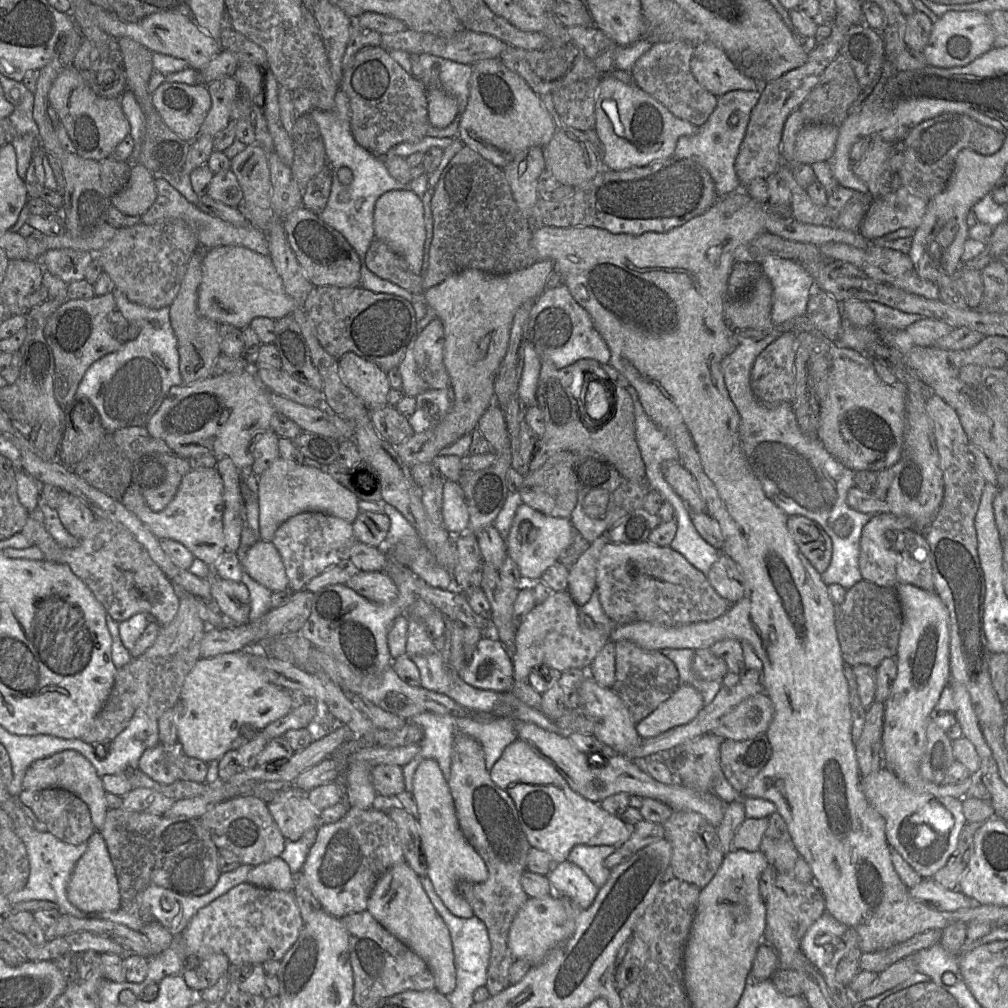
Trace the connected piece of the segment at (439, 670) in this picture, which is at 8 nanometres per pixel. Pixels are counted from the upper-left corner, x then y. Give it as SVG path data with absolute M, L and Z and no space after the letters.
M442 653L414 655L411 659L419 669L423 688L447 695L468 711L493 714L500 697L509 696L509 693L482 690L467 684L446 664Z

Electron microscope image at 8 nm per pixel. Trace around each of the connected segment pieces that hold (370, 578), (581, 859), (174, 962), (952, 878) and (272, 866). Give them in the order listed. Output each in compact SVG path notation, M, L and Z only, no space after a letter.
M359 571L345 585L376 604L390 604L398 598L398 587L384 572Z
M579 844L571 849L567 861L578 866L591 882L600 888L606 883L611 872L611 869L604 866L604 860L616 848L617 846L613 845L588 846Z
M181 935L173 936L170 946L148 959L148 972L144 982L159 983L164 977L182 973L187 956Z
M967 822L959 838L958 846L946 865L934 874L932 879L944 888L954 890L968 865L973 851L974 836L983 822Z
M278 856L253 866L248 873L247 883L260 888L291 892L294 888L294 875L289 865Z

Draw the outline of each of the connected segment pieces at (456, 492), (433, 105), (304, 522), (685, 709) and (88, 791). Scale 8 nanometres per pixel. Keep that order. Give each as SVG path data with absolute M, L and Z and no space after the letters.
M445 480L442 495L443 525L451 535L468 531L469 510L463 489L457 482Z
M440 88L427 90L428 122L436 128L445 128L458 114L455 97Z
M303 512L289 518L271 540L280 553L293 592L300 591L329 568L350 559L355 541L352 523L322 512Z
M680 685L673 695L635 724L640 738L658 736L694 719L704 707L701 693L691 685Z
M64 750L47 758L34 761L25 772L22 779L22 788L25 790L66 789L88 805L96 831L100 831L104 825L106 813L109 809L105 798L106 791L95 767L78 751Z

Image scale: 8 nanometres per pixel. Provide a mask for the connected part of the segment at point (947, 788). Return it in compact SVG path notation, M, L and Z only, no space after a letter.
M898 583L895 586L895 591L901 605L903 622L895 656L897 675L890 695L884 702L883 766L892 771L900 781L915 792L931 794L935 798L950 796L963 799L970 787L981 782L979 774L970 774L961 783L943 785L942 783L934 784L927 781L919 773L919 764L926 748L926 730L929 717L943 689L951 681L949 614L944 603L935 592L928 592L912 584L904 583Z

